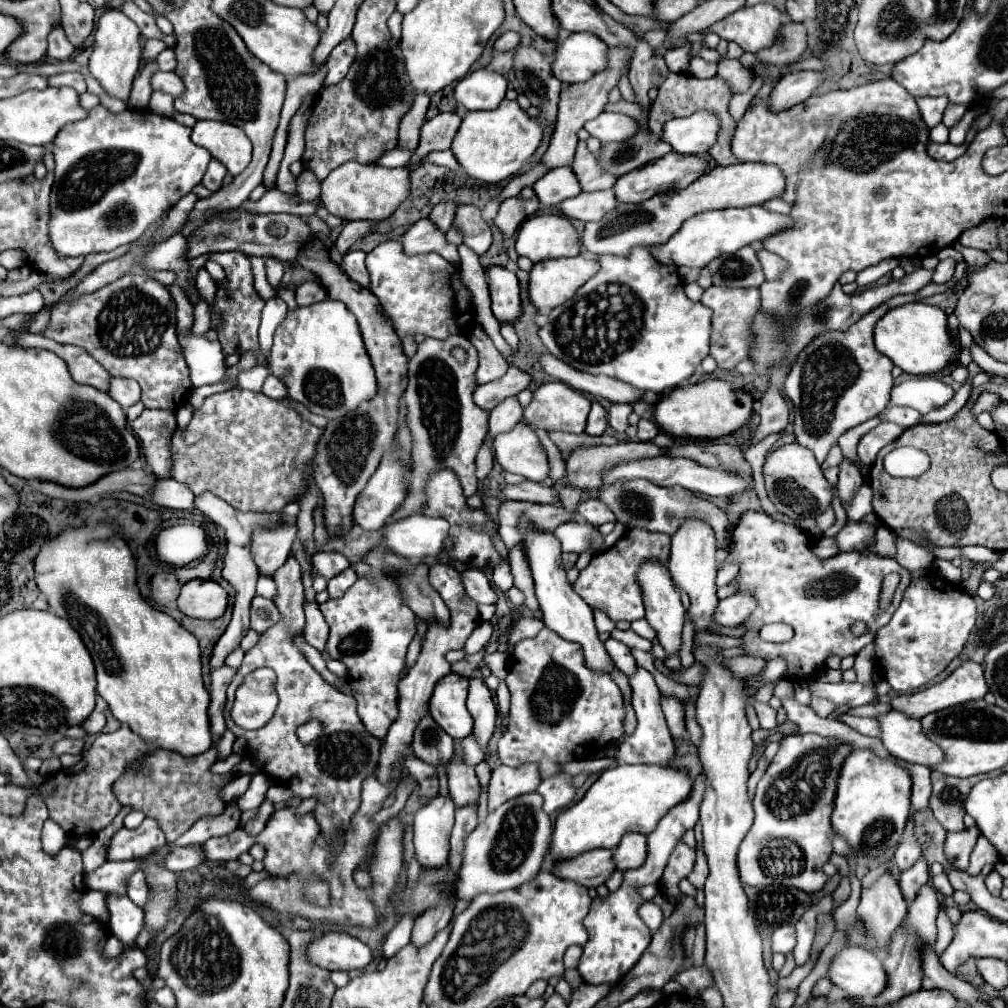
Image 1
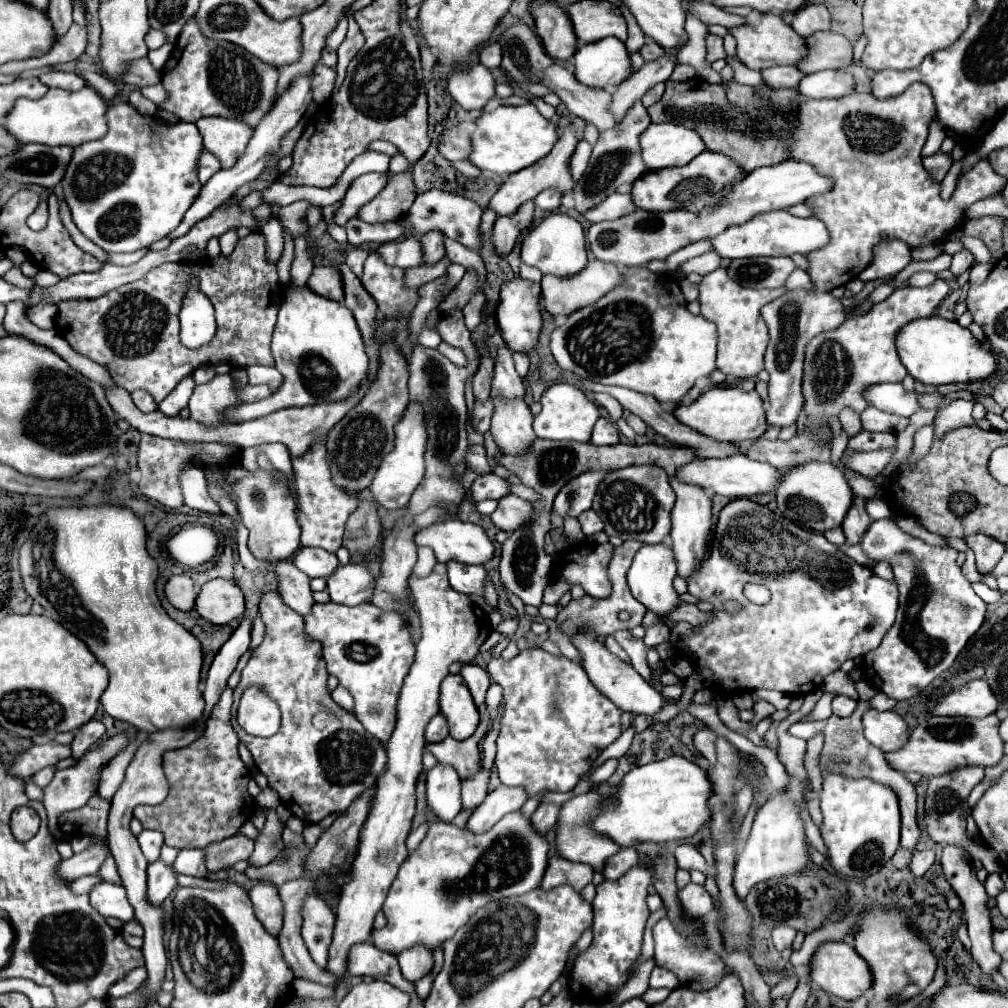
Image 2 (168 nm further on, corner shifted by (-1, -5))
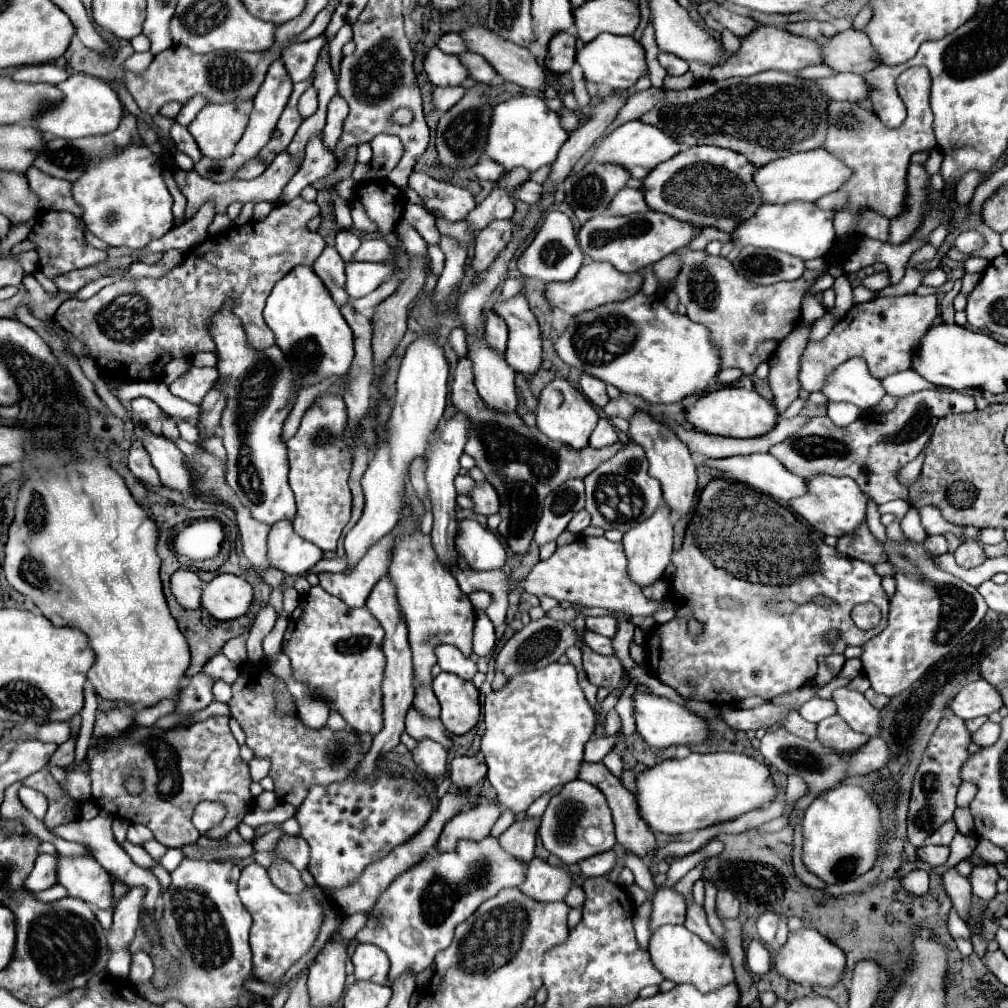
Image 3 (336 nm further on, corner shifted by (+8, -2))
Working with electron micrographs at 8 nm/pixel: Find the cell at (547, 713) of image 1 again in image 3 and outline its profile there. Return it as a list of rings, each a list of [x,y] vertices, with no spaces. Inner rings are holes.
[[[551,663],[543,669],[519,673],[501,689],[491,691],[485,697],[485,735],[481,737],[481,751],[489,767],[487,779],[497,793],[499,805],[513,813],[523,813],[537,797],[549,793],[557,785],[577,779],[583,763],[583,749],[593,735],[595,723],[597,717],[585,699],[577,679],[577,669],[571,663]]]

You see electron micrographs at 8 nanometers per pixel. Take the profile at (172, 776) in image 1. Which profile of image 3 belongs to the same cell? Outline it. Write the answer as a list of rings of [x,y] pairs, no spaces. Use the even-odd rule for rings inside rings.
[[[111,709],[107,713],[97,713],[91,745],[87,751],[89,759],[89,777],[91,777],[91,789],[93,789],[93,799],[103,805],[113,817],[125,819],[129,823],[141,823],[151,829],[153,837],[165,845],[165,847],[183,847],[189,843],[195,843],[199,839],[199,831],[191,823],[191,815],[195,807],[201,801],[219,801],[225,805],[227,815],[225,819],[211,827],[205,837],[209,839],[219,839],[225,837],[231,829],[235,829],[243,815],[251,811],[251,777],[249,777],[249,767],[243,763],[239,757],[239,745],[233,739],[229,731],[229,717],[209,717],[205,721],[193,723],[187,729],[169,729],[161,731],[155,727],[135,727],[131,725],[131,709]],[[129,775],[137,775],[145,783],[145,791],[141,795],[127,795],[123,789],[123,781]]]

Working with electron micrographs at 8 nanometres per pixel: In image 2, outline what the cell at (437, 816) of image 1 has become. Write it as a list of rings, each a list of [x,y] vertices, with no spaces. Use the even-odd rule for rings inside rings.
[[[436,764],[426,772],[426,796],[428,806],[442,822],[452,822],[460,812],[460,778],[450,764]]]

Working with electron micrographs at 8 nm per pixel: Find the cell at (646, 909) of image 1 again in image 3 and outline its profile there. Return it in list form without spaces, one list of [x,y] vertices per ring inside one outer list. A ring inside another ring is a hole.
[[[663,925],[655,929],[649,939],[649,955],[653,965],[661,971],[665,979],[677,985],[689,983],[697,987],[701,993],[709,993],[719,985],[727,985],[733,981],[731,959],[723,953],[717,953],[711,945],[705,945],[705,941],[689,933],[683,925]]]

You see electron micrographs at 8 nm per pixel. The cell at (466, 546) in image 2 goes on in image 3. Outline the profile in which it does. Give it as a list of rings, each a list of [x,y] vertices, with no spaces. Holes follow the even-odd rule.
[[[473,519],[459,521],[459,531],[455,537],[455,551],[475,569],[475,571],[491,571],[501,569],[507,551],[489,529],[481,527]]]

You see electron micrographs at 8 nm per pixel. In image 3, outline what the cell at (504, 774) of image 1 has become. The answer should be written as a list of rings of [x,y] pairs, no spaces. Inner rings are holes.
[[[487,799],[487,801],[481,801],[467,811],[457,813],[453,817],[453,821],[449,821],[443,827],[437,849],[453,849],[455,841],[459,841],[459,839],[477,841],[477,839],[485,837],[491,831],[491,827],[495,825],[495,821],[499,819],[501,811],[503,809],[499,807],[497,801]]]

